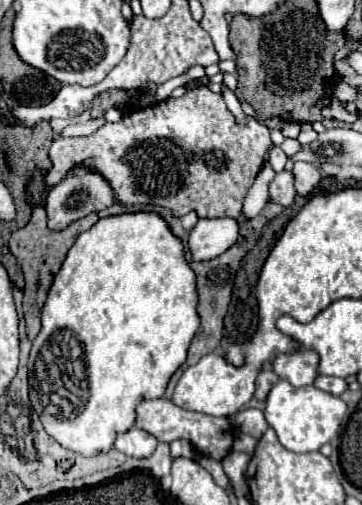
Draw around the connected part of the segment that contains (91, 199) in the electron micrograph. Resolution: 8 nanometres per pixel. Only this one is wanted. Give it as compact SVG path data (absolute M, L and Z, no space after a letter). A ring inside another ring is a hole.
M78 167L78 169L72 169L66 179L56 185L48 197L46 197L46 211L48 211L48 227L52 231L60 231L60 229L66 229L72 221L78 221L86 215L90 215L92 211L102 211L106 207L110 207L114 203L114 193L112 193L112 187L108 185L108 181L104 181L100 175L92 173L92 171L86 171L84 167Z

